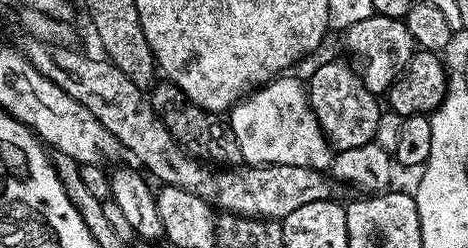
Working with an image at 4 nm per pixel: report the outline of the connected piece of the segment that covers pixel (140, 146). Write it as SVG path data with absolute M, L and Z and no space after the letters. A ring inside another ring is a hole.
M30 36L24 39L21 49L29 62L43 76L69 92L69 96L73 96L82 106L89 108L93 116L101 120L104 128L115 135L120 145L139 160L138 165L152 179L160 178L158 181L162 185L193 192L193 196L205 200L219 212L268 220L281 220L289 216L289 212L301 208L301 204L313 204L317 200L330 202L348 197L348 187L342 181L334 182L330 173L311 170L307 166L239 164L234 168L212 168L173 137L152 108L151 99L144 87L133 84L133 80L129 80L129 76L125 76L125 72L121 72L121 68L114 66L106 57L90 58L87 54L70 50L70 45L67 44L42 42L40 38Z

